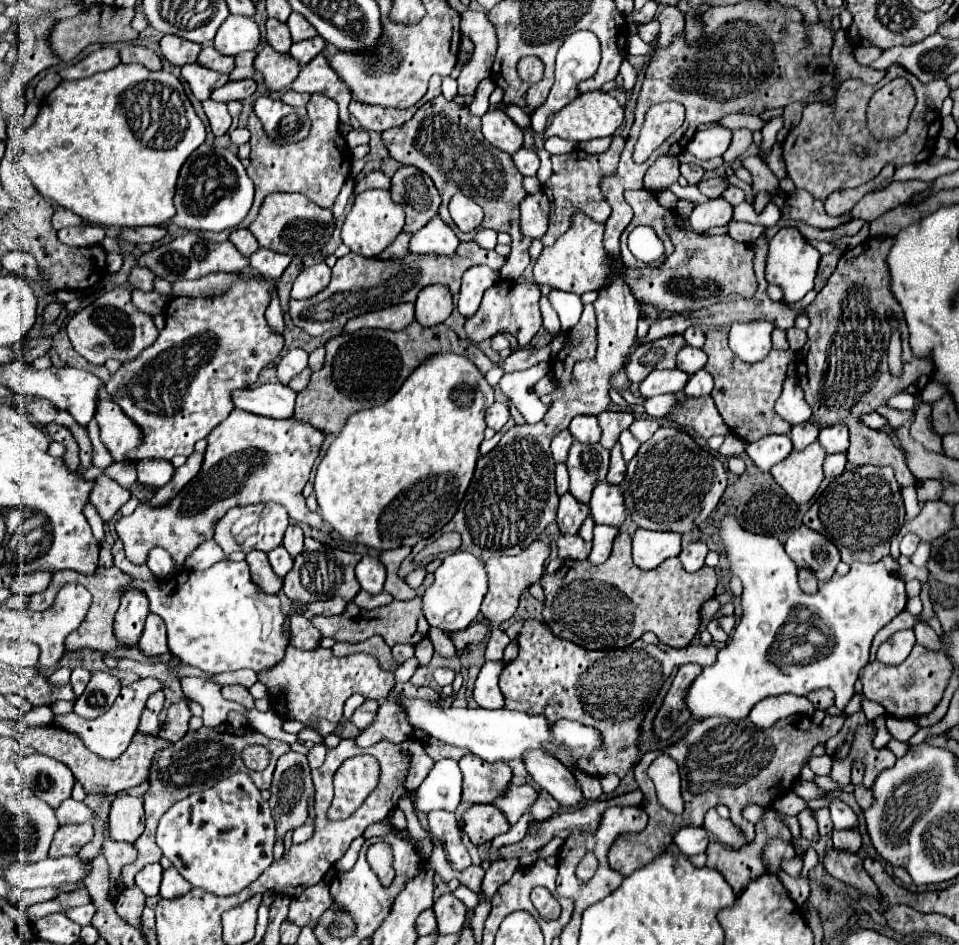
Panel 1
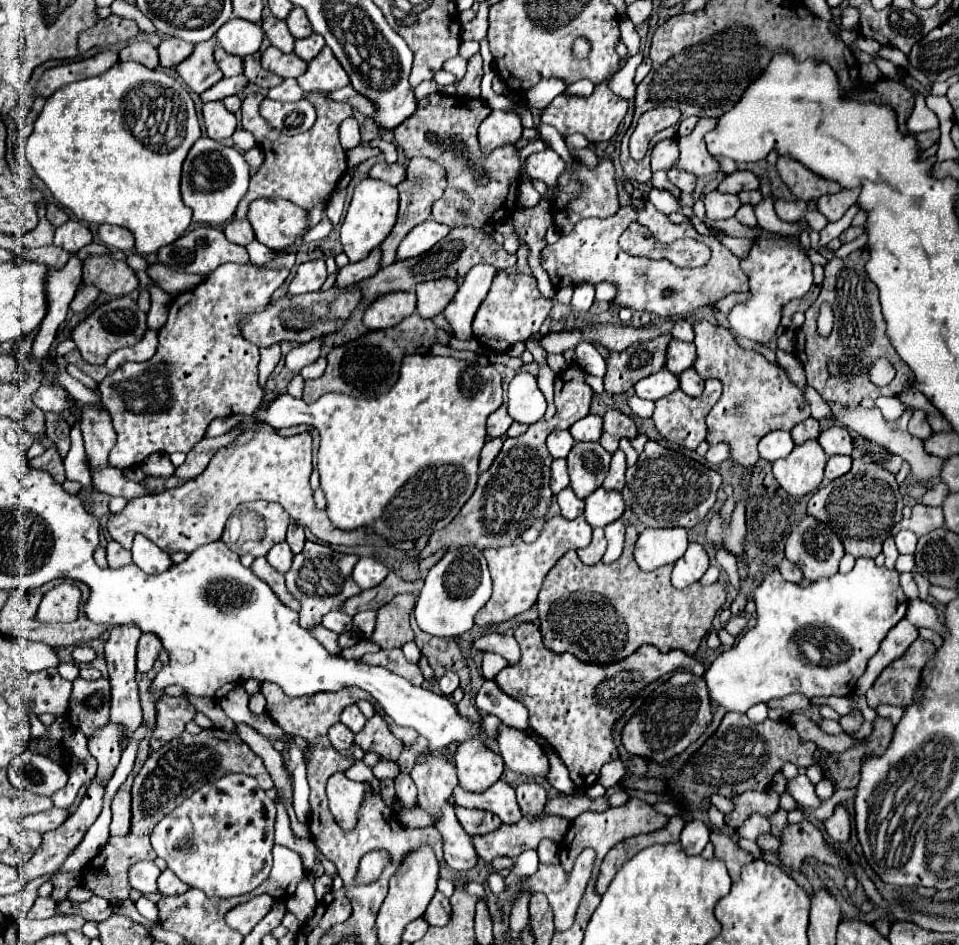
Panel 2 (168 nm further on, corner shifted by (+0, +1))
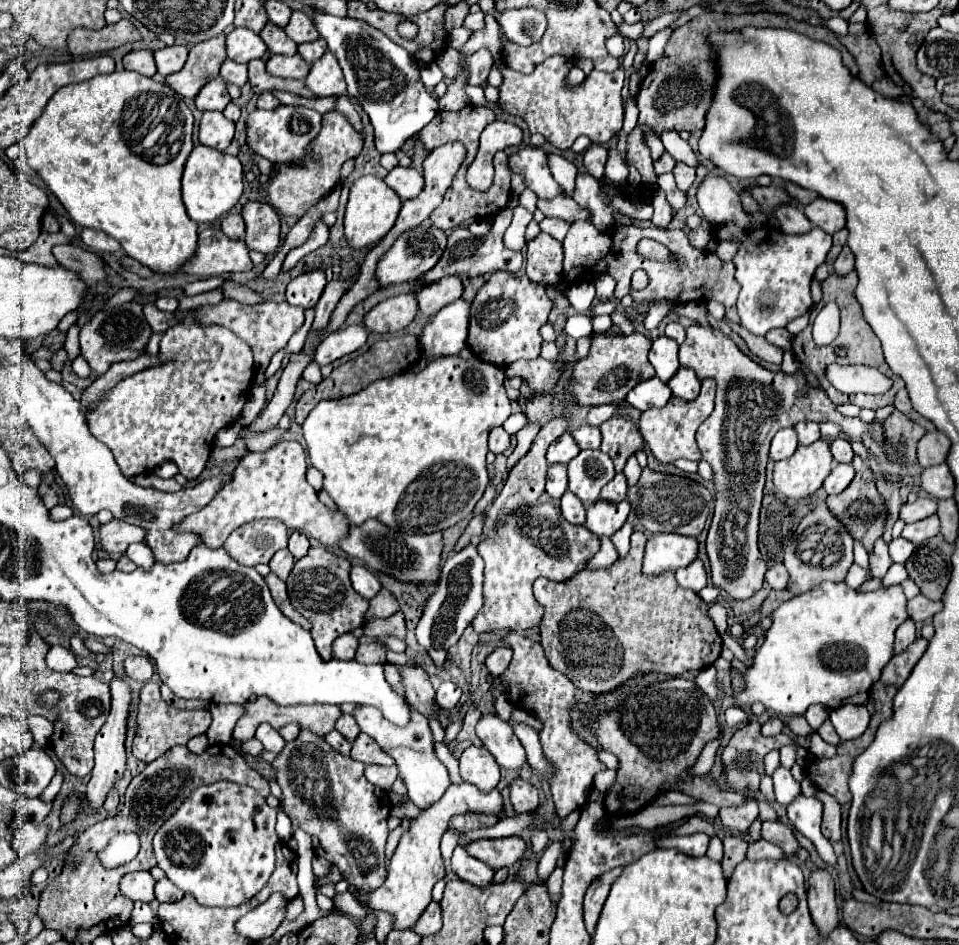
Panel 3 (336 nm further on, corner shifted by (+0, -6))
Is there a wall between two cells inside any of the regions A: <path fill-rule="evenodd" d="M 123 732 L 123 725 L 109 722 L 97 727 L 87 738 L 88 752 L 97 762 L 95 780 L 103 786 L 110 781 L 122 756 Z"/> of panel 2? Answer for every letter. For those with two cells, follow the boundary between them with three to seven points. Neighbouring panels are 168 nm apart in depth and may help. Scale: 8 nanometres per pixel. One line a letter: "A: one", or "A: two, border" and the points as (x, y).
A: one

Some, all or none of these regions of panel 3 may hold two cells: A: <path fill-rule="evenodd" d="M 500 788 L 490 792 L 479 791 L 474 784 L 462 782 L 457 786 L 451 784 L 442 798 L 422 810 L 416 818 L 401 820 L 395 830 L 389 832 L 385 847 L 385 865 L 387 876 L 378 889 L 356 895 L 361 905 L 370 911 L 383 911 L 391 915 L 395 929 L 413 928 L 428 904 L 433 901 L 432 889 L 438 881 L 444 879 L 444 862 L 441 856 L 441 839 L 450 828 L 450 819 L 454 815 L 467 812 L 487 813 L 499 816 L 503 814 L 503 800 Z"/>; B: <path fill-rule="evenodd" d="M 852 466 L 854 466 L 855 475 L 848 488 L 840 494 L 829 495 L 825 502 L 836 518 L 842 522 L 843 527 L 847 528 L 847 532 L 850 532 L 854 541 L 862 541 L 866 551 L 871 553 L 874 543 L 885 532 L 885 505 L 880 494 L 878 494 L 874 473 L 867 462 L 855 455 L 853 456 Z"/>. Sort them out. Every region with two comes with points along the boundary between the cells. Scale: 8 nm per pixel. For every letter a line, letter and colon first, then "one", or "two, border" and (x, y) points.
A: two, border (411, 820), (400, 835), (388, 865)
B: one

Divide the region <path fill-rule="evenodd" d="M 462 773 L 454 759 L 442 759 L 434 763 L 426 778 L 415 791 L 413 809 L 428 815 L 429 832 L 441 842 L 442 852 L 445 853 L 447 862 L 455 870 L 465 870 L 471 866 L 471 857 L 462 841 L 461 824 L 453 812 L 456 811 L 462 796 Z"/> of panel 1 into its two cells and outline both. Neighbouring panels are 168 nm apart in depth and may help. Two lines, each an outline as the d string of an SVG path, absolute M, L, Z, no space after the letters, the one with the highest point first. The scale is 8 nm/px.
M454 759L434 763L415 791L415 811L428 814L432 810L455 812L462 796L462 773Z
M432 810L427 814L429 832L441 842L442 852L447 862L455 870L465 870L471 866L471 857L462 841L461 824L453 812Z

